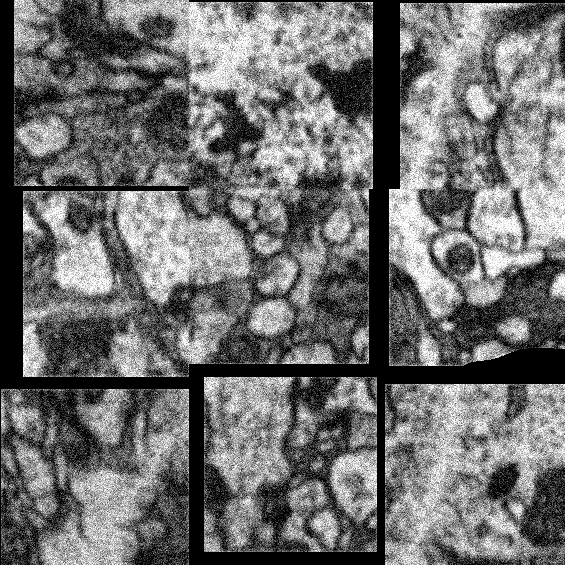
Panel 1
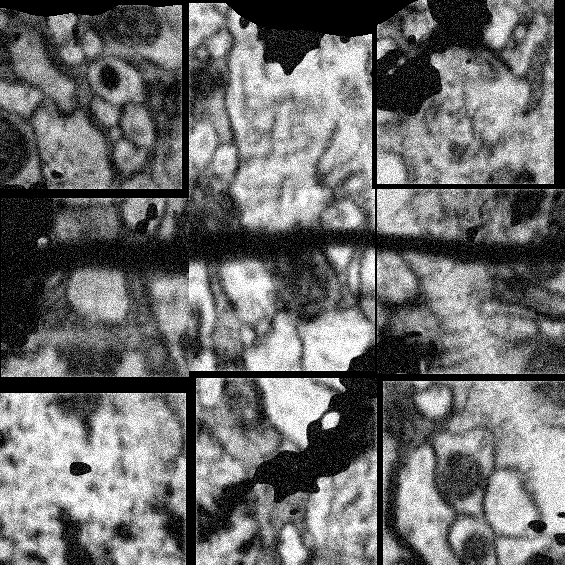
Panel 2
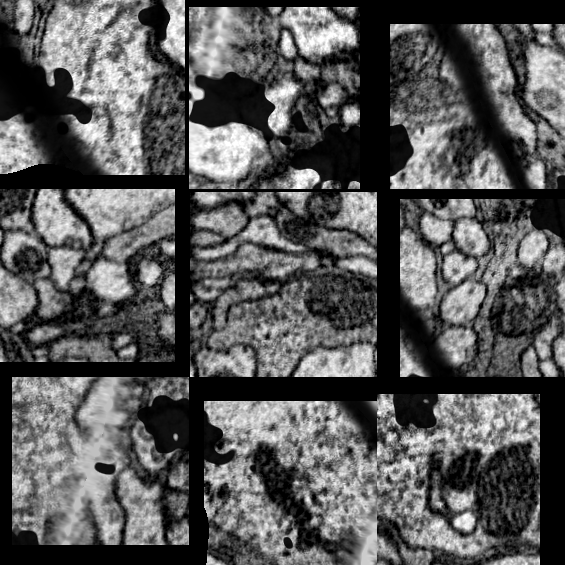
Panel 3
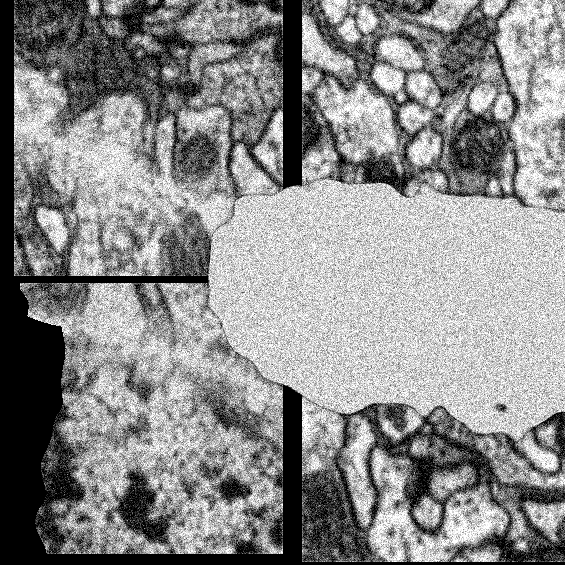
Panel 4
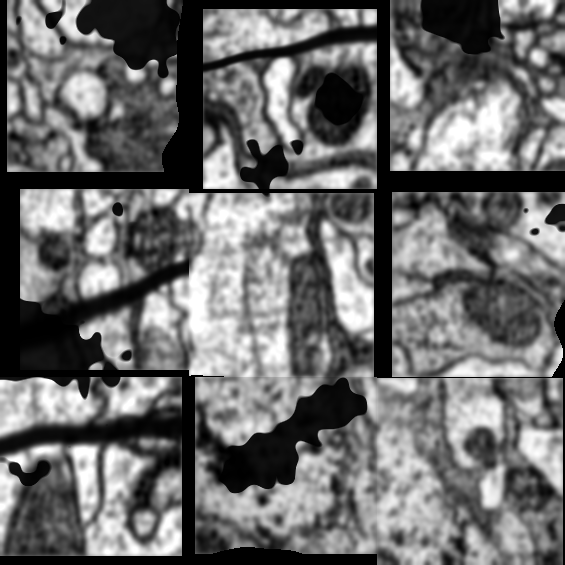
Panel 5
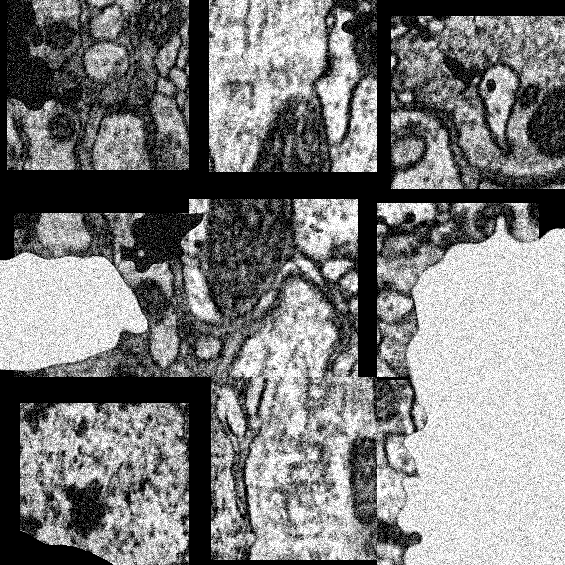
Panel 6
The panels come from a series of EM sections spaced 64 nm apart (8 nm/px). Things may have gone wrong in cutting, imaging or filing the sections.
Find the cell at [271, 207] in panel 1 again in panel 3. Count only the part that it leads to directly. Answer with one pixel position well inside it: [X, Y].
[468, 234]

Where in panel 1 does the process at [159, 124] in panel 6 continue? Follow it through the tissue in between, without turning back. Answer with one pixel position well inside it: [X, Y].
[38, 476]

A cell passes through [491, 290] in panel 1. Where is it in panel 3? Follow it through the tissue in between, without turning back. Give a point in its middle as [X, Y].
[54, 306]

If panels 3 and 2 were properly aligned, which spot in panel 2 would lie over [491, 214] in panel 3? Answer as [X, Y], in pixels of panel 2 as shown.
[159, 103]

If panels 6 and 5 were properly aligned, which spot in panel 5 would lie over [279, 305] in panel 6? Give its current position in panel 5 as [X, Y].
[468, 80]

